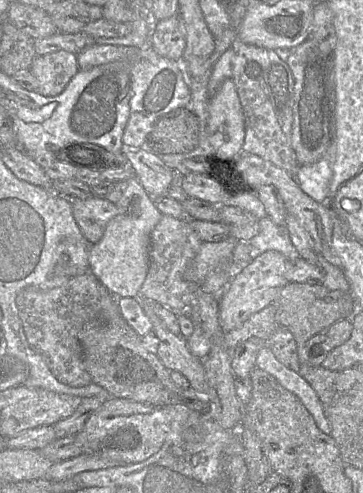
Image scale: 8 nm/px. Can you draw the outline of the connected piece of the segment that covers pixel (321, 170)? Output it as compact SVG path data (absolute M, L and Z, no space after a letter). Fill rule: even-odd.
M329 156L316 163L300 166L295 178L301 190L318 203L327 203L333 175Z

